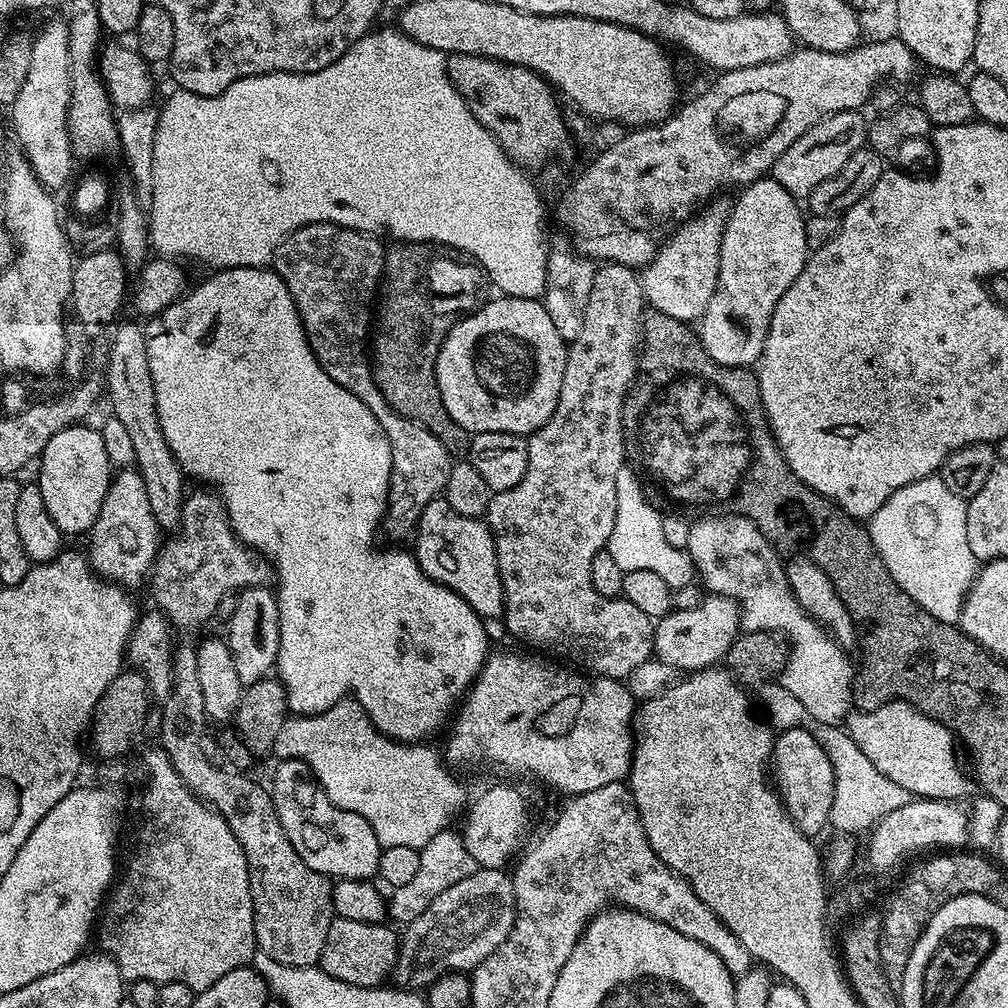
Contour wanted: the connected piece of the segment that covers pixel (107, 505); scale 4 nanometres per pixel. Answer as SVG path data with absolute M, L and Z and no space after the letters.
M120 470L113 475L112 485L106 490L106 498L102 502L102 510L98 510L90 539L92 545L86 548L86 555L97 577L128 590L138 587L143 580L145 583L162 544L162 530L156 525L150 510L146 482L142 482L139 472Z

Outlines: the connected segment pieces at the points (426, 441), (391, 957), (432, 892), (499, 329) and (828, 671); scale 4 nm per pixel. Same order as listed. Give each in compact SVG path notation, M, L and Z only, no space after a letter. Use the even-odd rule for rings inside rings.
M307 224L291 232L277 246L270 264L282 282L286 282L291 307L296 307L300 315L298 323L326 374L368 405L380 423L384 437L390 442L392 473L388 483L386 532L388 528L390 535L404 536L420 523L420 515L428 503L443 493L454 460L430 430L400 416L388 405L372 376L366 341L374 320L374 301L384 274L386 248L379 242L375 235L337 224Z
M336 918L326 934L326 946L322 946L318 966L326 974L350 986L379 988L391 977L399 949L397 929L387 923L350 922Z
M445 830L434 834L434 838L426 842L426 846L420 849L420 861L415 878L406 882L406 886L395 889L391 893L392 896L387 897L386 912L390 920L392 916L393 925L407 926L410 922L414 922L414 918L421 916L426 906L430 906L430 902L434 902L434 898L442 894L442 890L450 890L454 882L462 882L462 878L470 878L470 874L476 872L477 866L474 858L466 854L463 835L459 831L452 831Z
M497 297L456 320L436 359L436 381L450 418L470 434L509 432L527 438L558 406L568 344L539 299Z
M713 513L690 522L685 548L701 585L713 595L735 600L740 607L743 631L781 632L787 638L791 648L780 683L798 699L815 723L839 725L853 707L854 668L846 658L847 653L794 598L779 553L756 524L736 513Z

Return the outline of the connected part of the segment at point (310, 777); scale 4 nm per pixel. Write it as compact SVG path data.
M280 760L277 763L276 773L272 776L270 783L270 795L272 805L278 814L278 822L282 822L282 830L286 830L286 838L290 846L310 866L310 870L320 872L323 876L335 878L336 880L372 880L380 870L381 847L374 830L368 822L358 814L350 810L342 810L316 782L316 776L301 760Z

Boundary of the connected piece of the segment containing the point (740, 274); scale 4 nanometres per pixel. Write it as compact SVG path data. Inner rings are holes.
M771 178L756 180L740 194L731 205L722 234L716 289L698 321L701 346L724 368L748 368L759 361L774 310L810 255L804 229L806 216L796 205L797 197Z

